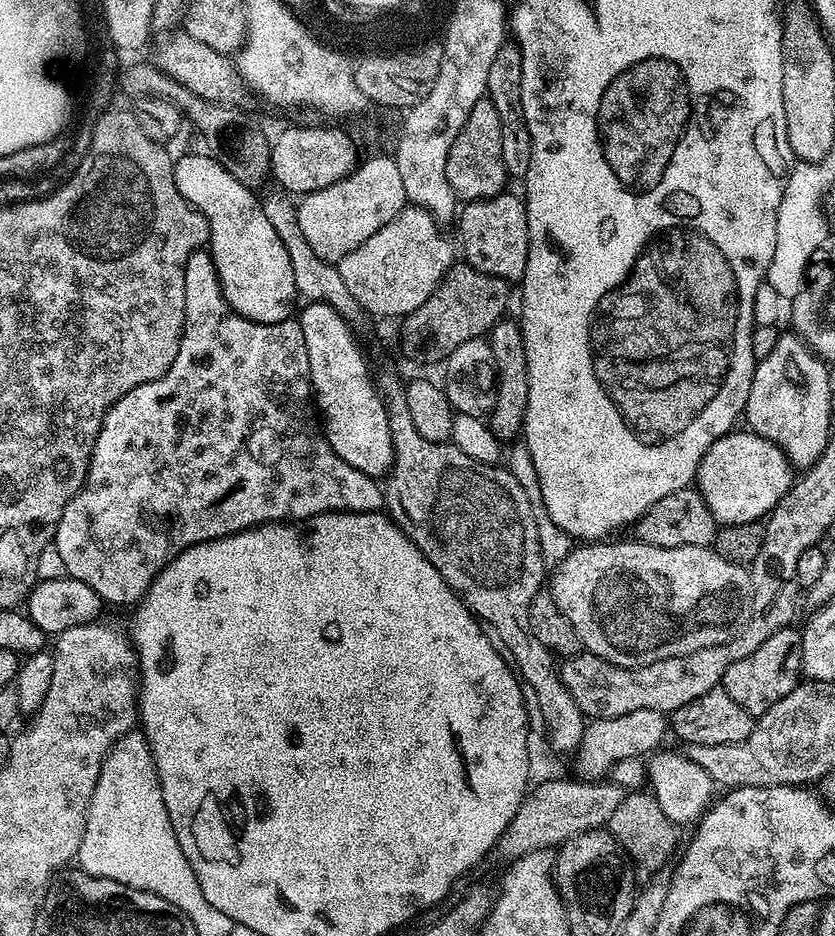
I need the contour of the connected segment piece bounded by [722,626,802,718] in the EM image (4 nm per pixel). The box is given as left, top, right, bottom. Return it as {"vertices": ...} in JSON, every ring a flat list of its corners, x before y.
{"vertices":[[789,626,778,630,778,634,770,634,754,654,742,658,742,662,734,662,730,670,726,670,722,681,722,687,742,710,746,710,754,718,758,718,774,702,782,702,790,690,794,690,802,676,800,666,800,632,795,627]]}

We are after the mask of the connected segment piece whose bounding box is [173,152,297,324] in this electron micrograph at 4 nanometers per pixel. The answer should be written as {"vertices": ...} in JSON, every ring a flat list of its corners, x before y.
{"vertices":[[201,153,178,156,173,163,174,180,179,193,208,220,208,253,215,264,228,305,247,320,259,324,277,324,289,319,293,315,292,306,294,302,296,303,297,295,294,272,291,269,290,256,285,244,267,218,259,195,236,180,217,159,207,153]]}

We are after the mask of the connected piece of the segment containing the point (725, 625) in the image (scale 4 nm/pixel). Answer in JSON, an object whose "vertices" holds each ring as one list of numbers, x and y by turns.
{"vertices":[[584,542,573,547,572,552,560,564,555,565,550,576,550,591,554,602,558,602,558,610,566,614,570,626,574,626,574,634,578,634,583,651,593,652,611,664,637,668,646,666,650,662,658,662,662,658,674,658,682,654,694,654,694,650,706,650,710,646,727,644,732,637,737,636,744,629,744,623,752,613,752,574,743,564,726,562,712,548,699,548,698,546,678,546,677,548,663,548,650,546,639,542,632,544,612,544,613,542]]}

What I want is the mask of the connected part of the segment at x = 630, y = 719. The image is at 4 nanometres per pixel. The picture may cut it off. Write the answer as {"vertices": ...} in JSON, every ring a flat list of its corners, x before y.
{"vertices":[[634,710,631,714,622,714,622,718,592,720,585,727,581,744,576,748,574,759,581,777,592,782,600,782,611,773,613,766,624,758,643,757,659,749,666,732,665,713,654,710]]}

